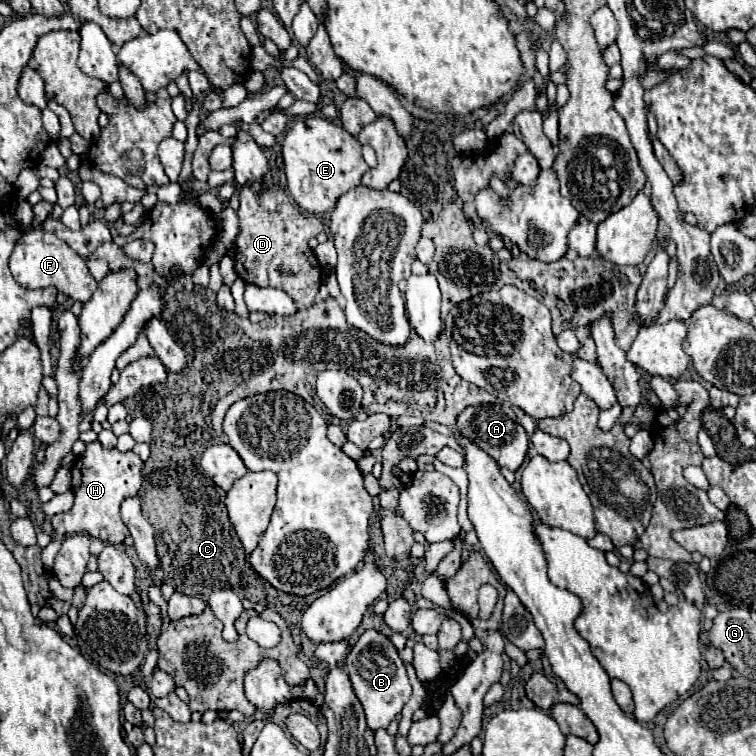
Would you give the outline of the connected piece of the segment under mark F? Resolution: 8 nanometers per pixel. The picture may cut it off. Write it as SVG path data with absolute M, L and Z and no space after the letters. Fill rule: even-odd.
M31 222L25 228L19 228L21 238L17 240L11 258L9 258L9 268L13 278L23 286L25 290L39 290L47 286L55 286L61 294L85 304L91 300L97 280L91 276L89 268L85 266L85 260L71 250L61 238L57 238L53 232L47 232L41 228L41 224Z

